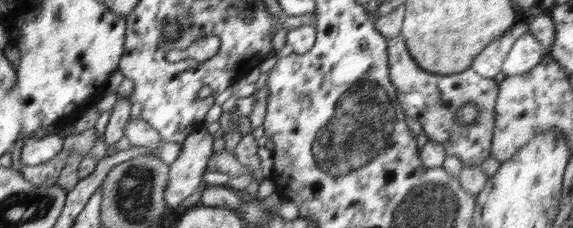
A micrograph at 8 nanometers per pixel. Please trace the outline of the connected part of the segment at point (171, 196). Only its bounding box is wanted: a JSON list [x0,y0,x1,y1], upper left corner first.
[164,126,216,207]

